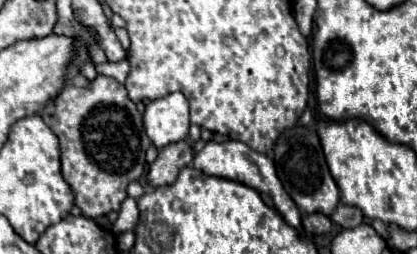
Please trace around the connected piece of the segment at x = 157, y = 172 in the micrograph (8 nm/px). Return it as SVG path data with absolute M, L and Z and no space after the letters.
M187 141L171 143L169 147L163 147L159 151L159 157L155 159L155 163L151 163L151 167L147 171L147 181L151 183L153 189L173 185L179 171L183 167L191 165L191 161L193 161L193 151Z

